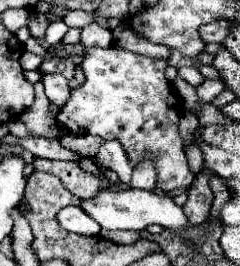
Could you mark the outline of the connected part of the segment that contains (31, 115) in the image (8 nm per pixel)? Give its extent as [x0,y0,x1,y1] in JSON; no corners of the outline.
[20,82,56,138]

